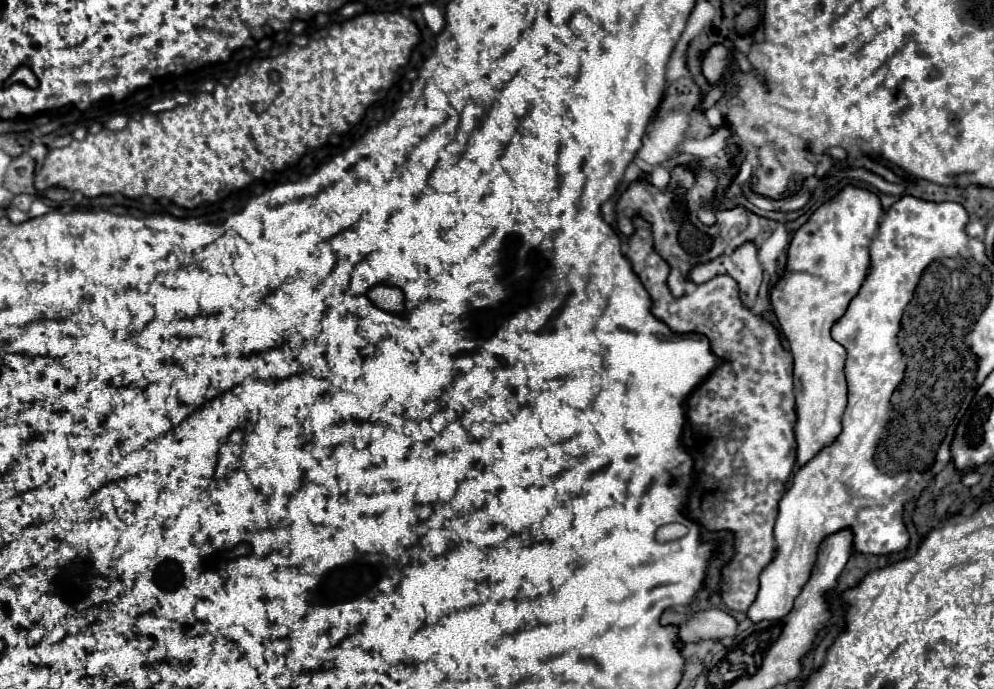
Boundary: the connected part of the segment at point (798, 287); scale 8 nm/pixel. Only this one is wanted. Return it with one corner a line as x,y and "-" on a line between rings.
844,187
794,233
788,249
786,273
770,295
774,313
794,355
794,395
798,413
794,431
798,441
798,465
808,463
842,431
840,421
846,409
846,351
832,341
830,327
844,315
850,299
858,293
866,277
870,255
864,243
872,243
880,213
880,199
874,193
858,187

